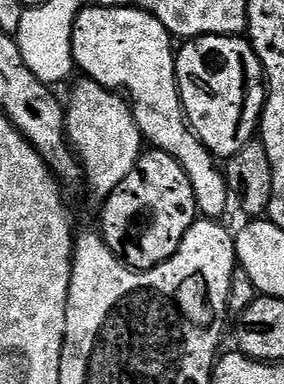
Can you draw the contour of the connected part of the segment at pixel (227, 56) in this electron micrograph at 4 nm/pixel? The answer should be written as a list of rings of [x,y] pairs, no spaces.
[[[239,35],[198,36],[185,39],[181,44],[184,45],[182,45],[181,48],[179,45],[178,51],[176,52],[176,85],[180,88],[180,102],[184,106],[184,115],[187,123],[217,161],[227,162],[241,152],[247,144],[253,143],[254,137],[257,135],[260,127],[260,115],[264,113],[264,102],[266,99],[266,77],[264,74],[264,68],[260,65],[258,54],[252,49],[251,43],[249,43],[247,39],[241,38]]]

